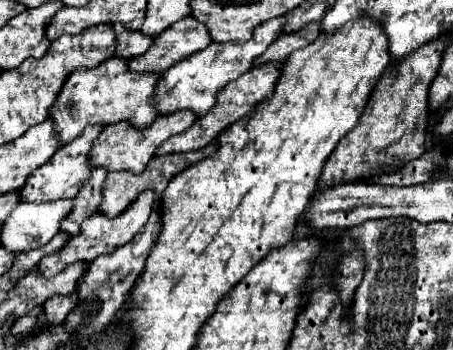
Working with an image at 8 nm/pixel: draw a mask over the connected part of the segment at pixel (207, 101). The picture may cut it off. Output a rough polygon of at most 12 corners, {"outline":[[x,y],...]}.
{"outline":[[272,18],[240,44],[210,44],[166,70],[160,116],[210,112],[216,94],[282,34]]}

